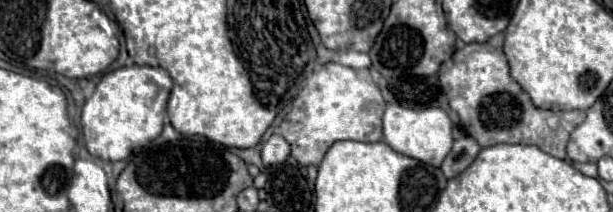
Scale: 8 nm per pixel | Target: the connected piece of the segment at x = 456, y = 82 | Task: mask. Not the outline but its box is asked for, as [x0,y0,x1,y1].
[439,43,585,159]

